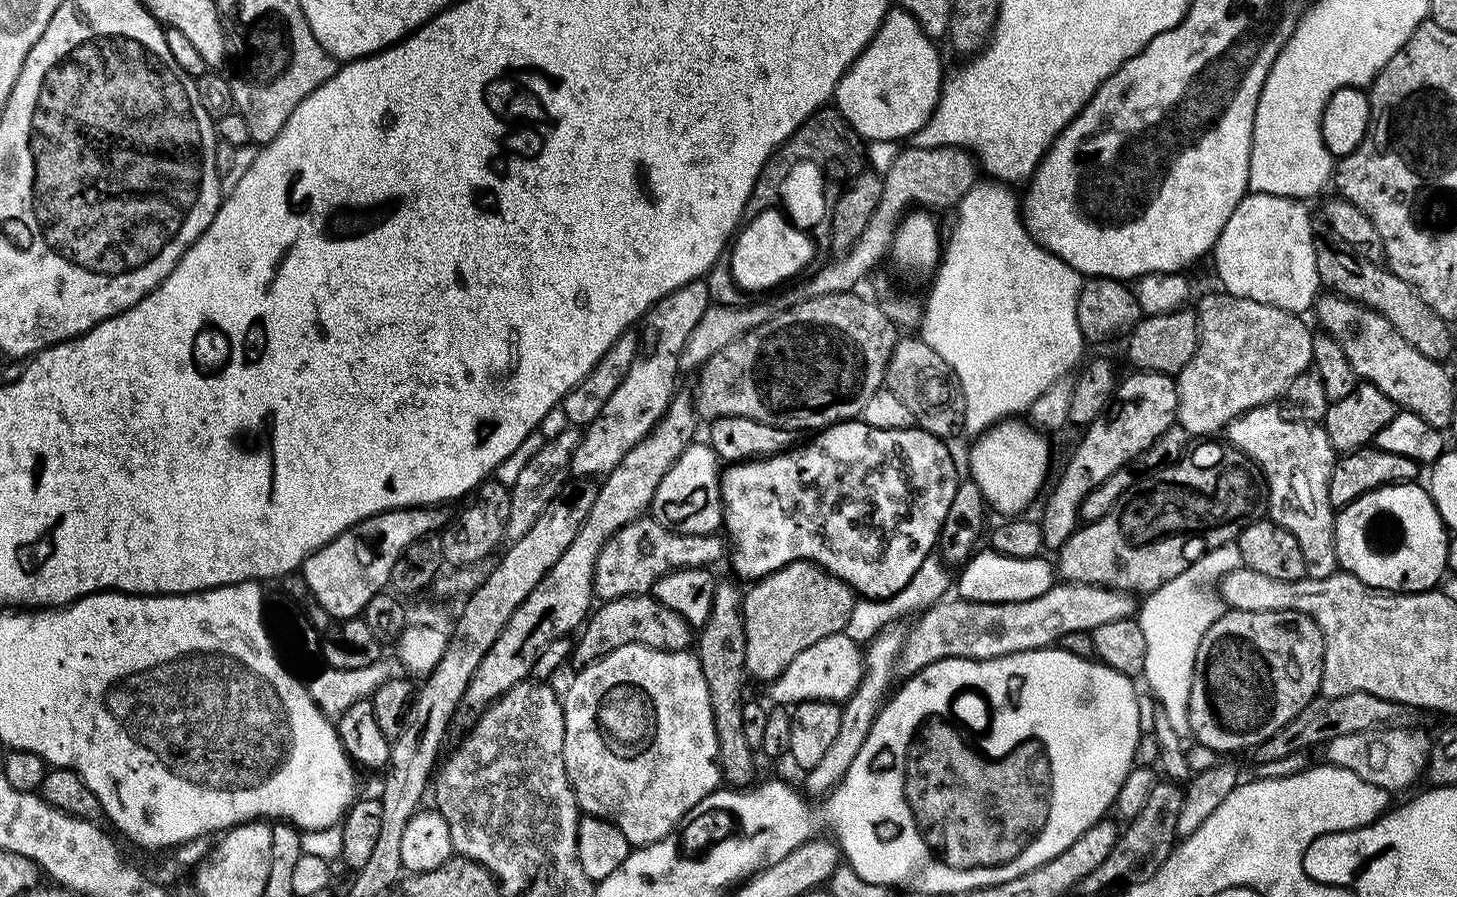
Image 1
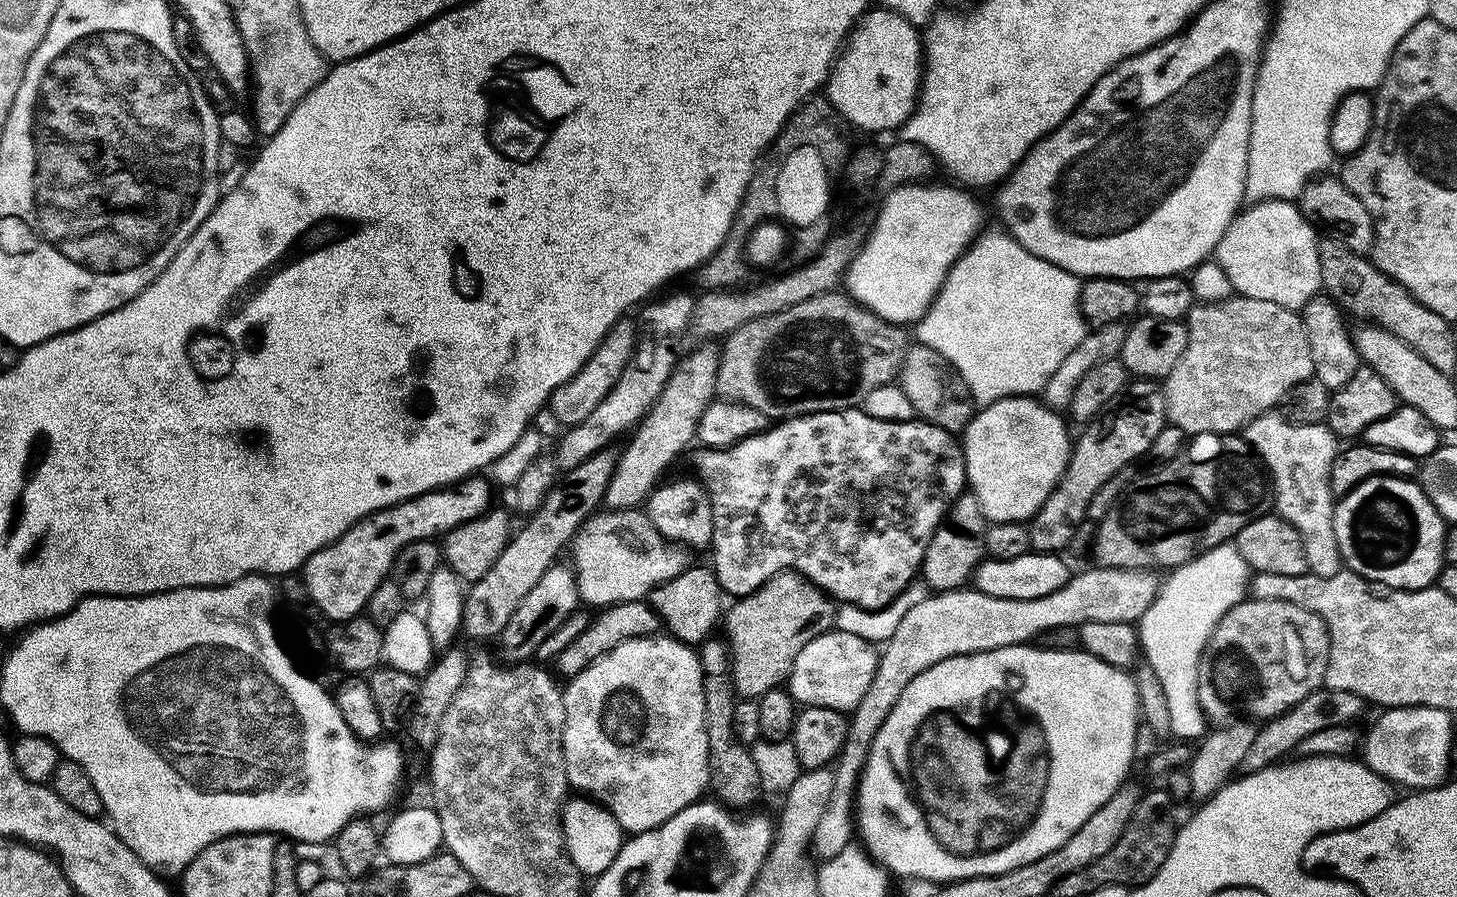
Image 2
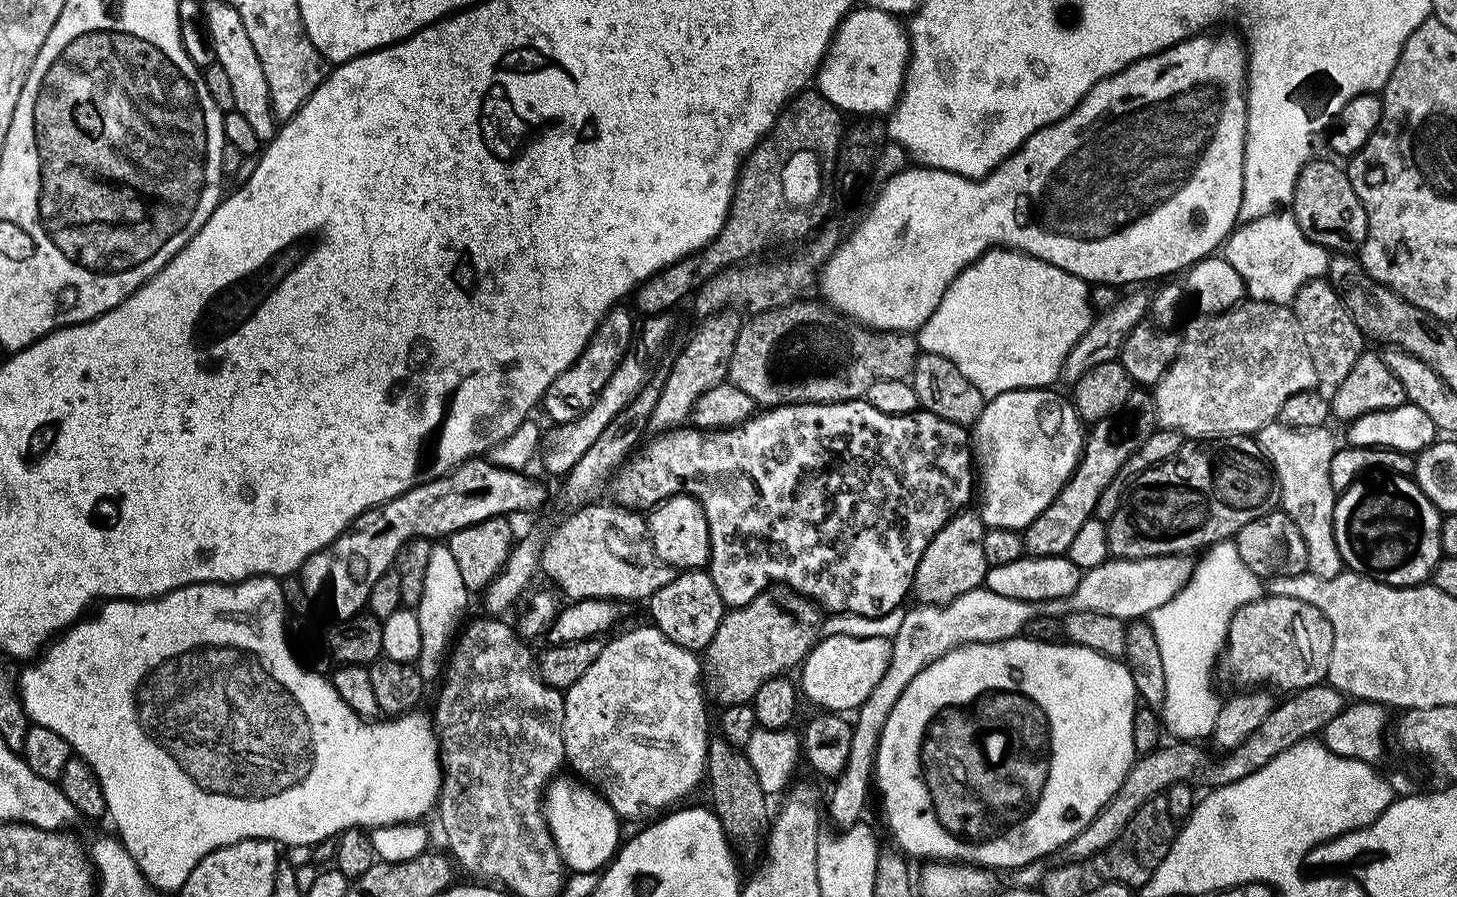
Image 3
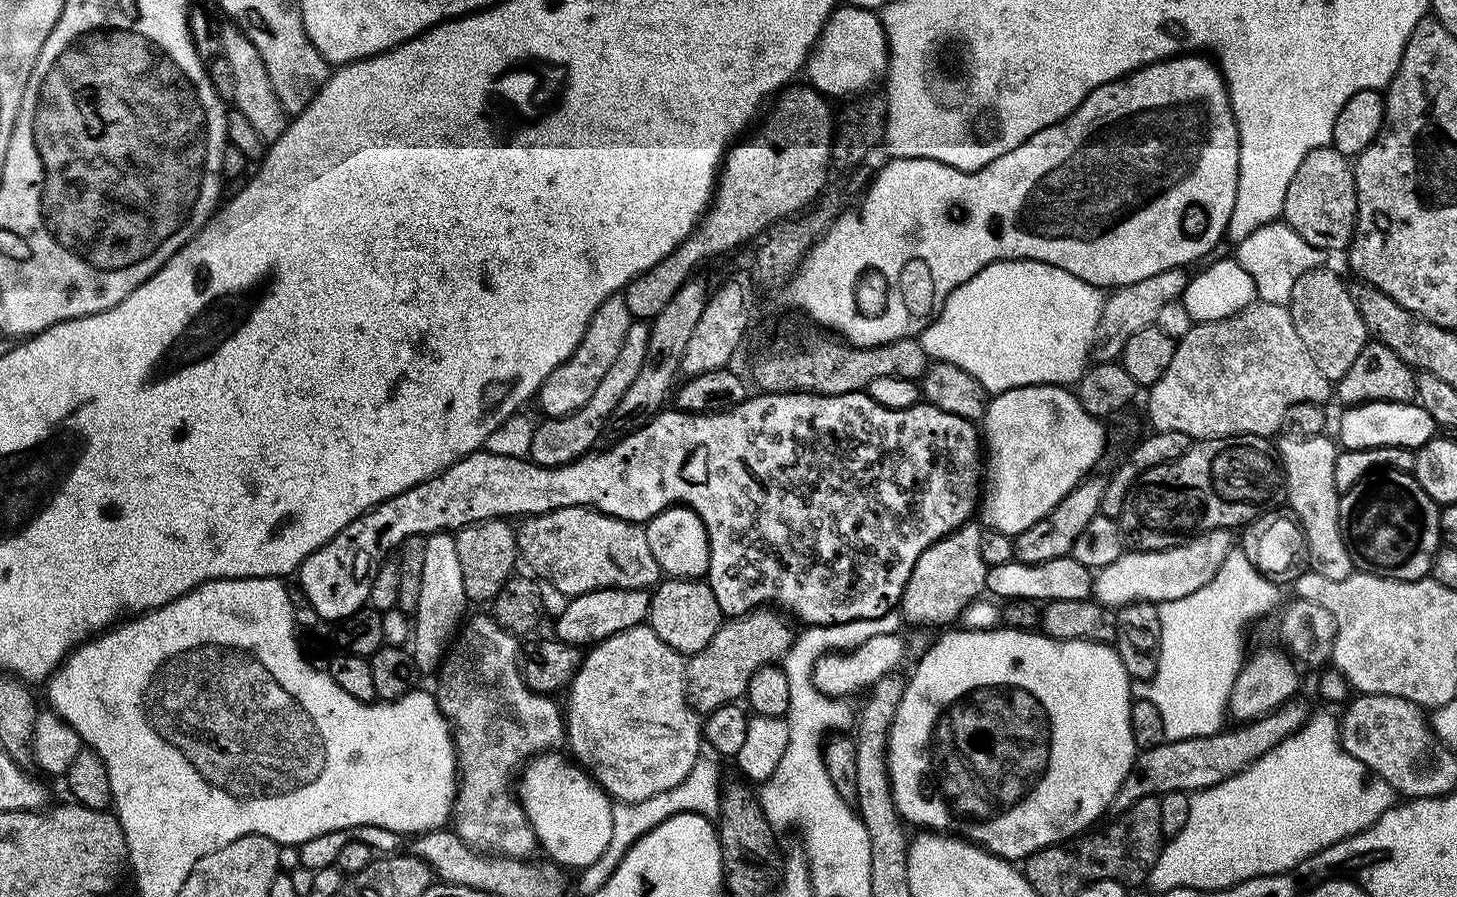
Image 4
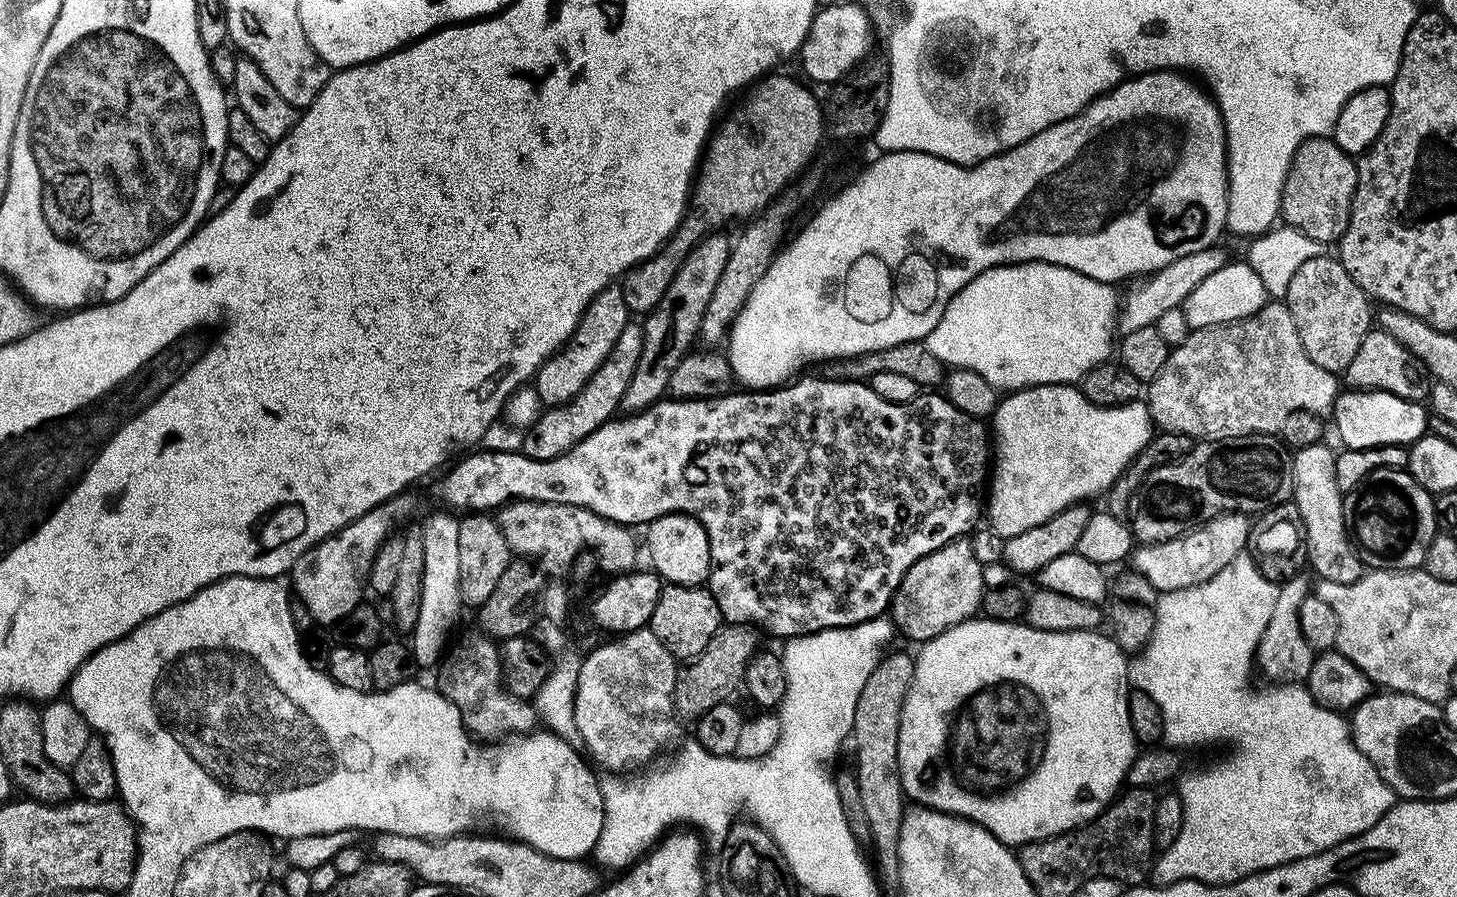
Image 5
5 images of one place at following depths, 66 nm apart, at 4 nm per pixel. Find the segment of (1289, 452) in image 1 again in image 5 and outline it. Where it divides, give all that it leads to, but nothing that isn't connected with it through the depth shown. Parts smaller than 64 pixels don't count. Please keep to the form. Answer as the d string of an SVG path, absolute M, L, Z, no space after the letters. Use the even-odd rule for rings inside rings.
M1321 442L1299 449L1292 456L1292 495L1298 514L1304 523L1309 569L1313 568L1319 579L1349 584L1358 582L1366 571L1356 547L1348 538L1348 528L1344 524L1344 496L1341 493L1334 466L1337 453Z

